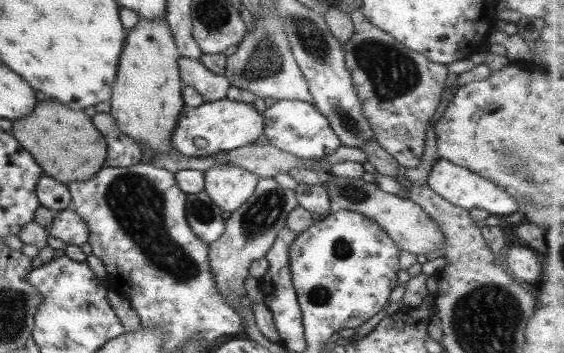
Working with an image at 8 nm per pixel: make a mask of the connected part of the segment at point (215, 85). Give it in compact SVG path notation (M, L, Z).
M179 57L177 62L182 86L191 86L197 90L203 101L212 102L226 97L229 82L224 75L211 73L199 61Z

